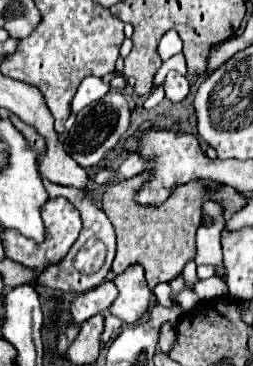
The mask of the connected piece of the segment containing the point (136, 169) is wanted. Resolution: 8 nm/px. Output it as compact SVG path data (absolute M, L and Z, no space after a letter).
M131 154L120 167L117 169L117 173L114 177L109 179L105 185L115 184L118 181L126 180L140 174L148 167L149 162L146 157L141 157L137 154Z

